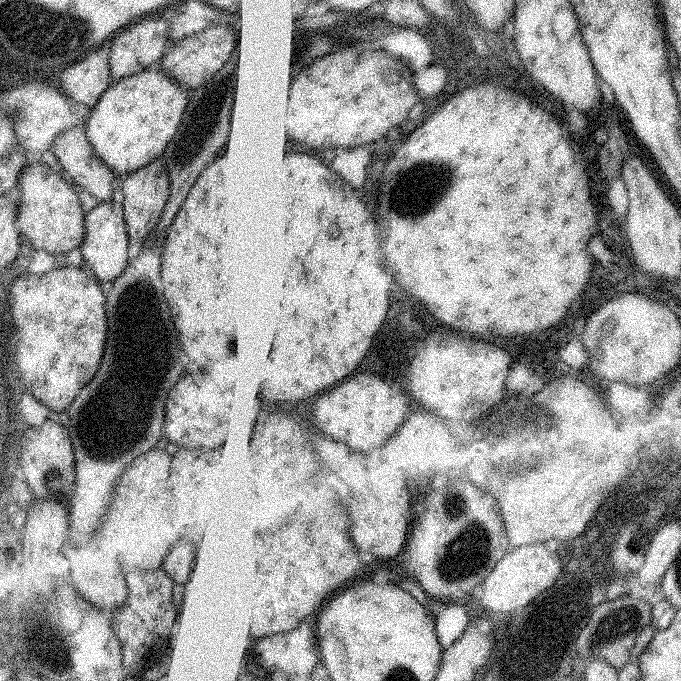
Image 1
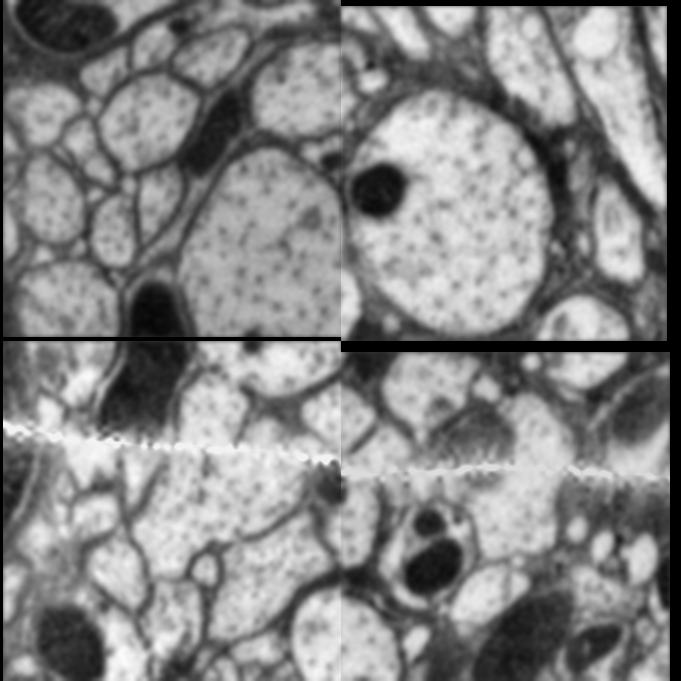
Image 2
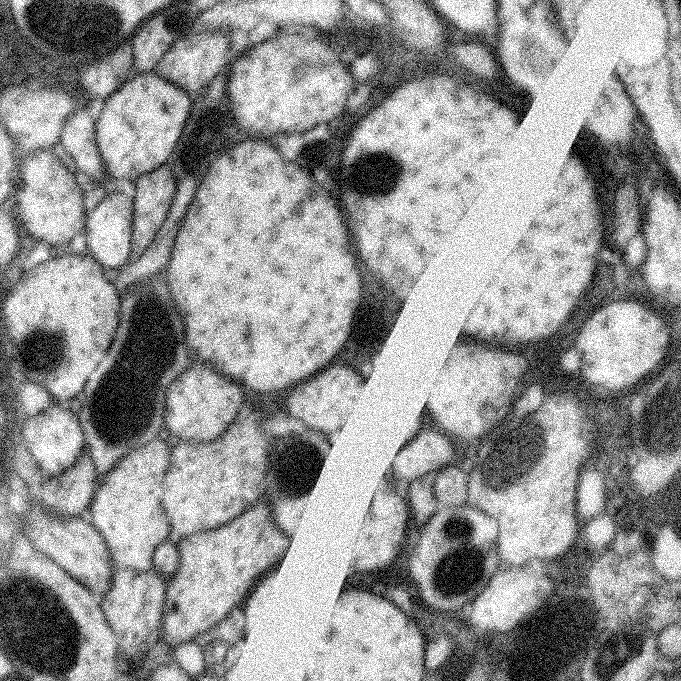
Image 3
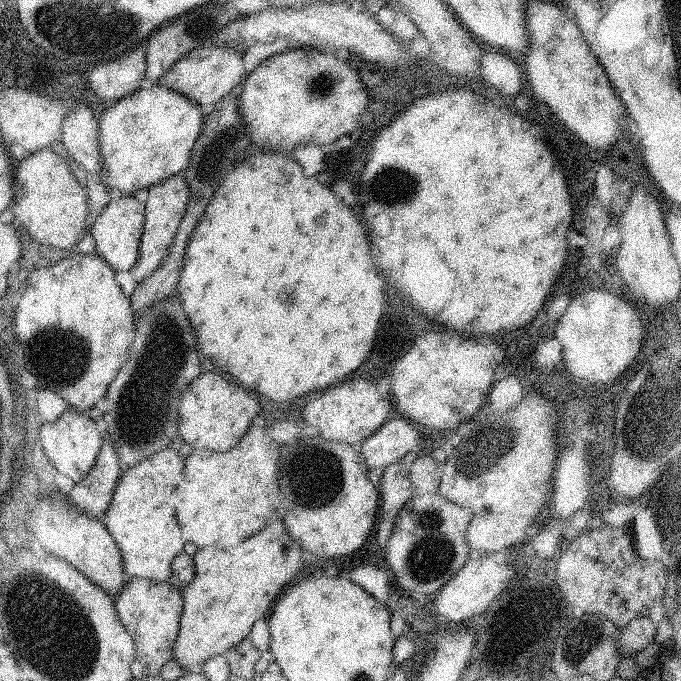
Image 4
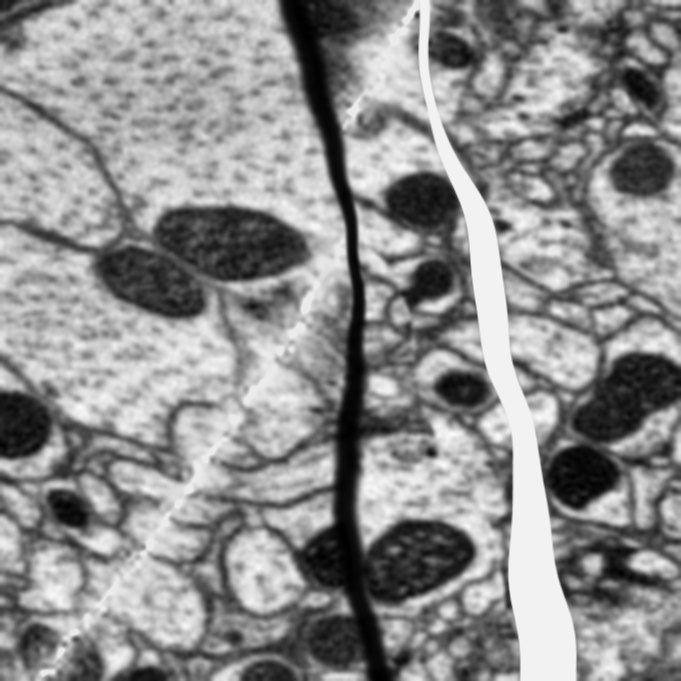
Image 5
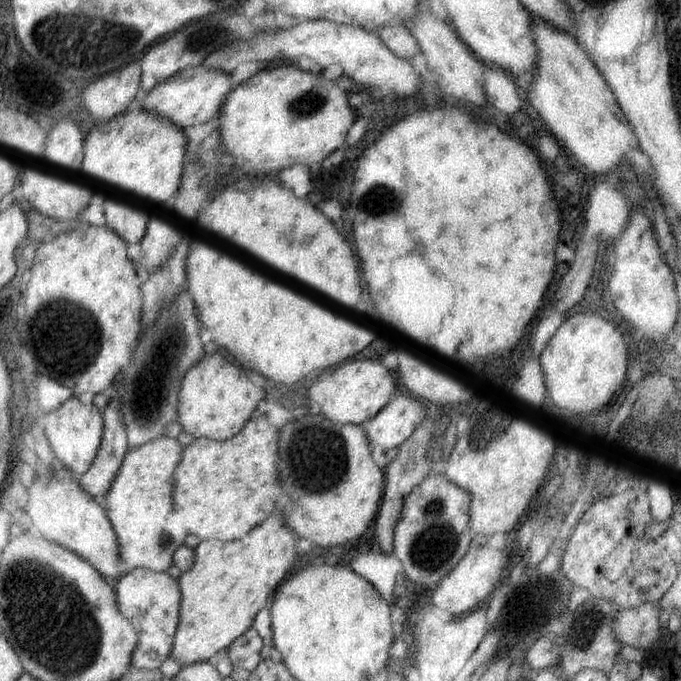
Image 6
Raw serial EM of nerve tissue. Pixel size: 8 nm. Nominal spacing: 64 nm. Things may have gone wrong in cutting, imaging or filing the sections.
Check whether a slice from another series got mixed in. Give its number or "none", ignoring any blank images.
5

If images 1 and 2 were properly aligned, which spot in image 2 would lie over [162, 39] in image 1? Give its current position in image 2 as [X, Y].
[181, 34]

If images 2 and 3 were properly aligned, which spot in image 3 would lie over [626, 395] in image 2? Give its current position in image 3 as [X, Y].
[663, 392]

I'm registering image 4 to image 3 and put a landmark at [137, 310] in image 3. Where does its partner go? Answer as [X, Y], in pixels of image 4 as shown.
[151, 317]

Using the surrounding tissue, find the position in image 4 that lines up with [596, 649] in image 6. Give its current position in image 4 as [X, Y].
[588, 666]

